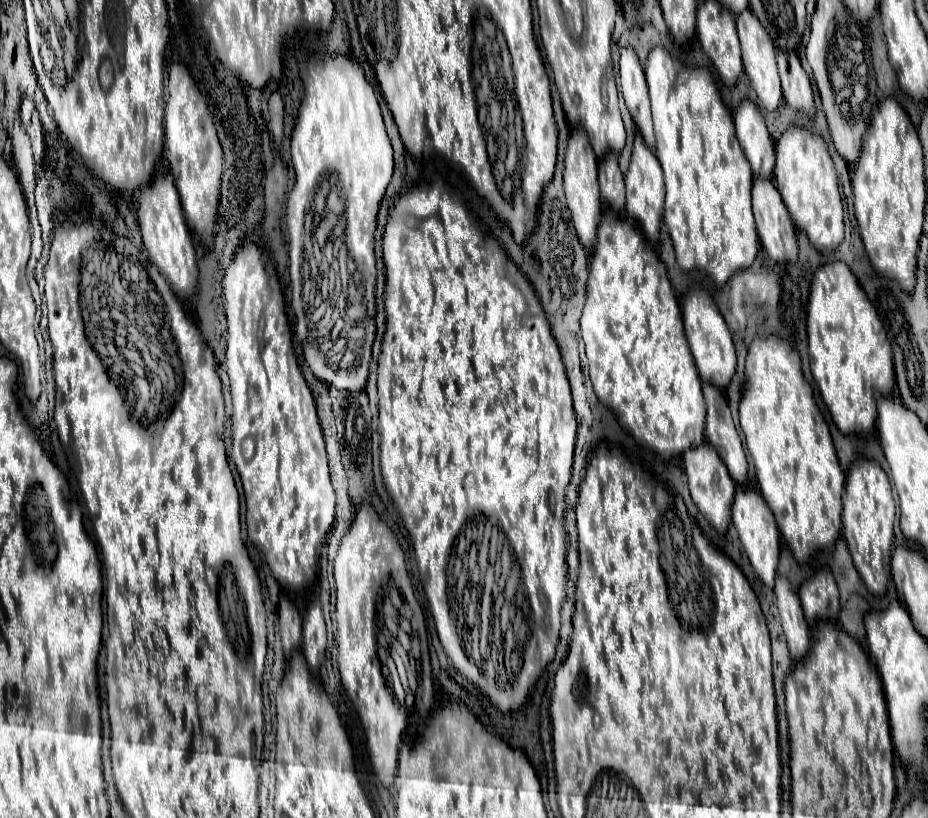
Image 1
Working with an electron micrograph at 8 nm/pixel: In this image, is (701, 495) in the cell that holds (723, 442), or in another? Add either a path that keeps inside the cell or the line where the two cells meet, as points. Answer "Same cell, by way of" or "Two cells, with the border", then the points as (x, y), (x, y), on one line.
Two cells, with the border (706, 442), (710, 443), (717, 450), (718, 456), (722, 459), (722, 462), (725, 462), (726, 468), (729, 470), (730, 476), (737, 484), (737, 487)

